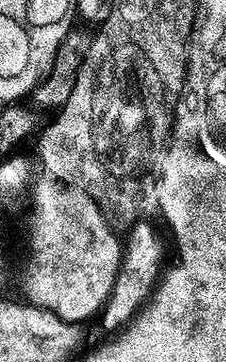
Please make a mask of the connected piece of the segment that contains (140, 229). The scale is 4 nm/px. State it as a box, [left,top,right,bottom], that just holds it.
[99,219,165,331]

